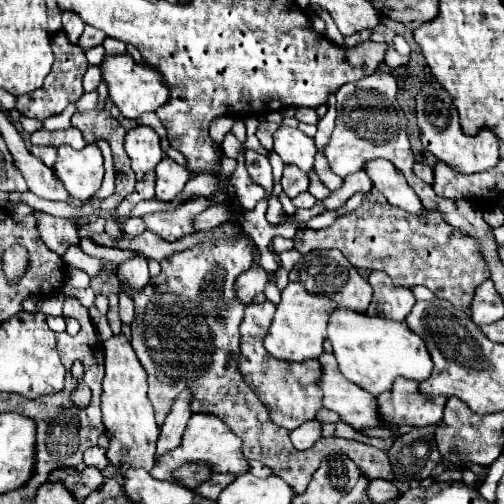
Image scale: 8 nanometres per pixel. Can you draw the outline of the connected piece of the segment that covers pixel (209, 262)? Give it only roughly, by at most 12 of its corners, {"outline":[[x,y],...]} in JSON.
{"outline":[[245,239],[163,259],[133,289],[131,343],[157,423],[183,391],[297,495],[345,453],[387,453],[323,437],[297,451],[239,377]]}

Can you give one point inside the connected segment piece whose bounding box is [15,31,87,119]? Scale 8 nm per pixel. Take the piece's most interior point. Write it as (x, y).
(62, 86)

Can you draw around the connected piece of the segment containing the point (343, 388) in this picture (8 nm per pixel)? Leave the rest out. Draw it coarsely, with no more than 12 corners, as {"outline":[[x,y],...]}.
{"outline":[[321,353],[323,407],[355,429],[379,427],[371,393]]}

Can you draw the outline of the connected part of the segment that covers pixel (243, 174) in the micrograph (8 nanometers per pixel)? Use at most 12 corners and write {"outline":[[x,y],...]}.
{"outline":[[237,157],[237,169],[231,183],[238,193],[238,204],[244,211],[253,209],[267,191],[251,181]]}

